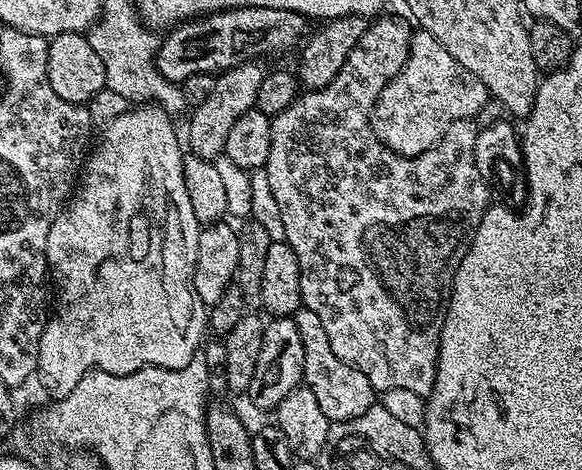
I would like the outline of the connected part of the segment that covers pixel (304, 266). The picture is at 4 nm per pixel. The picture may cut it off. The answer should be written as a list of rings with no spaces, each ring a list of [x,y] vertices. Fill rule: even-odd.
[[[377,16],[369,24],[362,39],[354,43],[354,51],[350,51],[346,63],[342,63],[342,71],[334,79],[334,83],[321,89],[301,92],[296,101],[290,103],[290,107],[286,107],[286,111],[272,118],[270,155],[263,169],[268,173],[270,188],[274,193],[274,199],[277,200],[278,212],[282,217],[282,226],[285,228],[284,240],[294,251],[294,255],[298,255],[300,300],[303,308],[314,311],[322,327],[326,327],[326,336],[330,339],[330,347],[334,355],[350,363],[350,367],[362,371],[362,375],[370,379],[373,390],[383,391],[402,387],[406,391],[414,391],[414,395],[427,399],[432,396],[436,378],[436,360],[440,354],[440,332],[444,322],[444,310],[448,303],[448,294],[452,292],[452,280],[458,271],[461,259],[466,255],[474,231],[480,226],[482,215],[488,210],[490,204],[488,187],[490,185],[487,180],[480,177],[474,159],[475,140],[478,139],[480,133],[475,120],[465,119],[454,123],[444,132],[442,139],[436,142],[433,149],[428,149],[417,157],[401,157],[399,153],[392,153],[376,138],[376,133],[372,129],[372,109],[376,106],[378,95],[388,86],[388,82],[402,71],[408,58],[414,32],[413,26],[407,20],[404,22],[400,17],[384,16]]]

